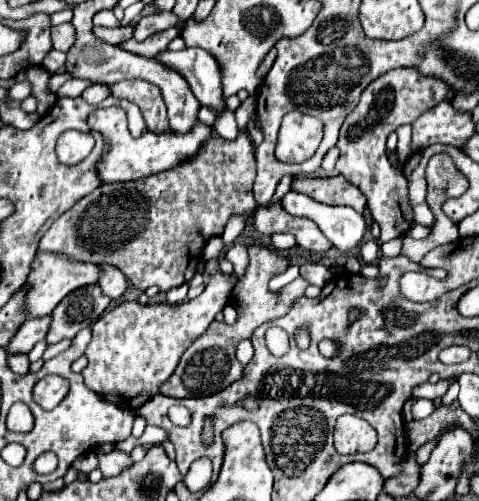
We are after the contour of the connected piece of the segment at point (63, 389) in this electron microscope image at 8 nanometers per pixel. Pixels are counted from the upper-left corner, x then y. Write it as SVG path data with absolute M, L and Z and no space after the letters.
M46 375L44 379L40 379L34 389L34 401L42 407L42 409L54 409L70 391L70 381L62 375Z

